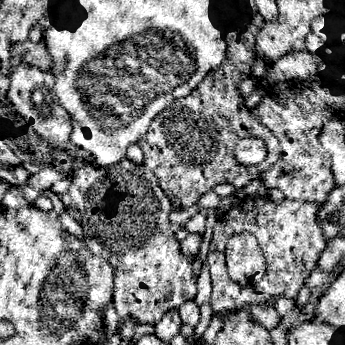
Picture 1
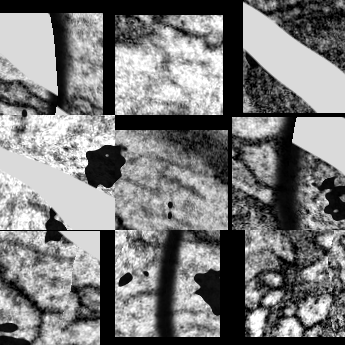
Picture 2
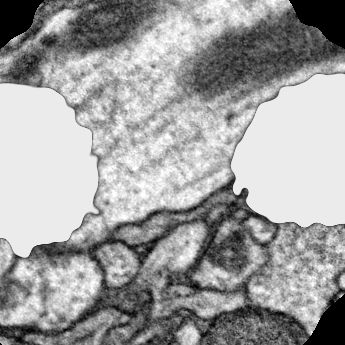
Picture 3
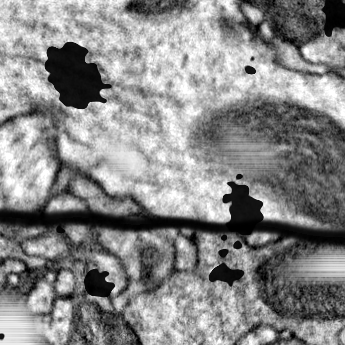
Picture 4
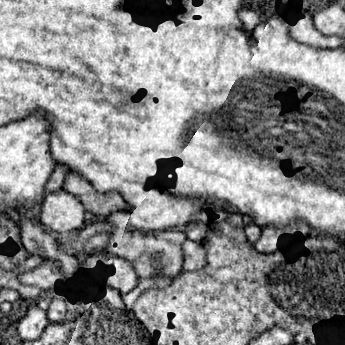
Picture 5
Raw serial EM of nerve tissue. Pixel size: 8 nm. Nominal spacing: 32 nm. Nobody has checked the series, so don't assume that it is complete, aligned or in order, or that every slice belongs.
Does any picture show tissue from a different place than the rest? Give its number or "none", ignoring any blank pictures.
1

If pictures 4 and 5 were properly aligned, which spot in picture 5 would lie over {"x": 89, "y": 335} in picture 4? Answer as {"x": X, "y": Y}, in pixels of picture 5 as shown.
{"x": 100, "y": 331}

